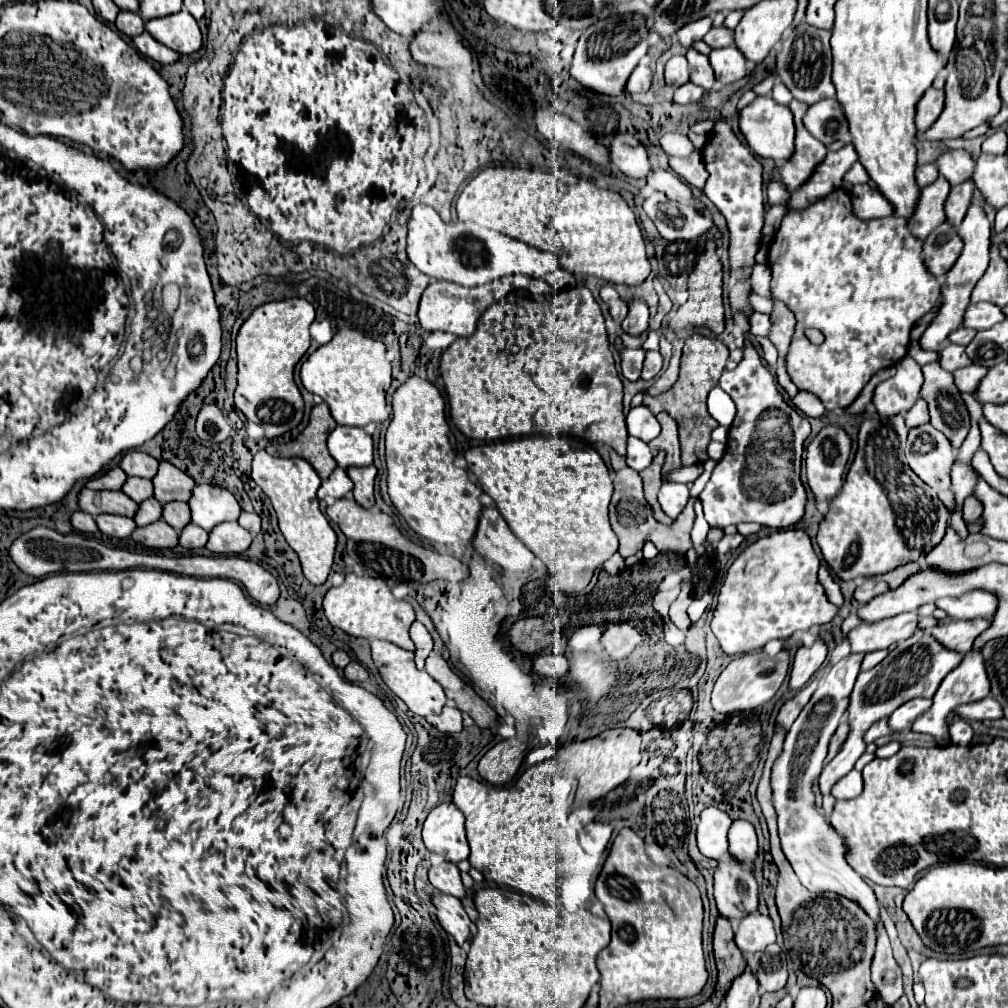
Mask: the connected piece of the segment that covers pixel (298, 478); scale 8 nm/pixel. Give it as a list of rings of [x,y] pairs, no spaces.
[[[259,451],[253,457],[253,481],[263,489],[263,493],[271,499],[271,505],[279,519],[279,529],[289,543],[289,547],[299,555],[301,569],[307,581],[313,585],[323,585],[335,555],[337,535],[329,523],[329,519],[319,509],[317,489],[321,485],[315,469],[301,457],[273,457],[267,451]]]

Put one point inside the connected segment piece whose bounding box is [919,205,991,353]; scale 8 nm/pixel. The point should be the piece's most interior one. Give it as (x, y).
(975, 229)

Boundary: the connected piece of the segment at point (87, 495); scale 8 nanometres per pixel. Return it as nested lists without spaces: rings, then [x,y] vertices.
[[[81,489],[77,497],[79,509],[89,515],[101,515],[101,513],[113,513],[113,515],[125,515],[133,517],[137,503],[131,501],[123,491],[91,491]]]

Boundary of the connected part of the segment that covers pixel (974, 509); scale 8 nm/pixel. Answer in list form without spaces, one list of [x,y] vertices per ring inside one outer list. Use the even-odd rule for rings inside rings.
[[[967,497],[963,503],[963,517],[971,521],[971,519],[981,517],[981,513],[983,513],[983,505],[977,501],[977,497]]]

